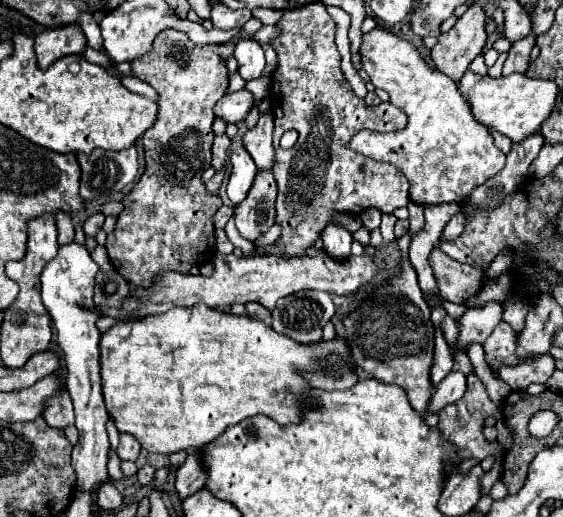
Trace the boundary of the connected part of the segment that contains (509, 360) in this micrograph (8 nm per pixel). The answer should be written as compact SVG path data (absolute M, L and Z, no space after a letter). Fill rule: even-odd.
M499 323L495 327L495 331L491 333L491 337L483 343L485 349L485 361L493 371L499 371L501 365L507 367L515 367L521 363L531 363L535 361L539 355L529 355L529 357L519 357L517 355L517 343L519 343L521 333L517 333L515 329L511 329L509 323Z

